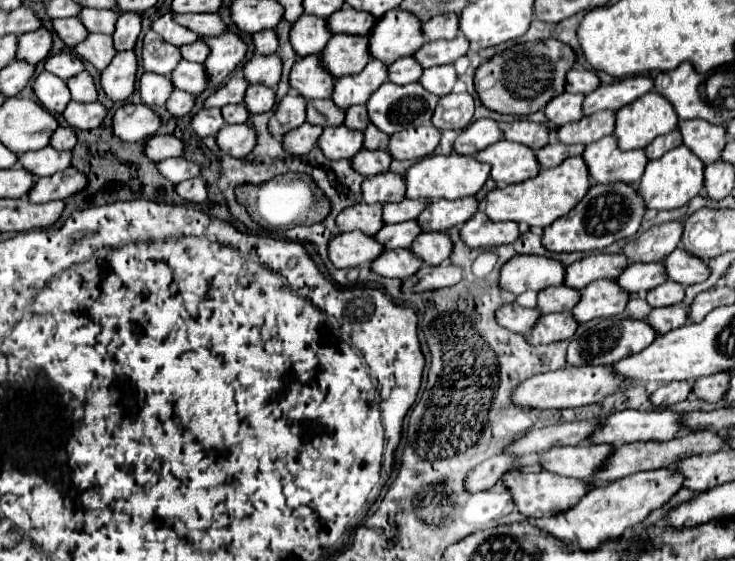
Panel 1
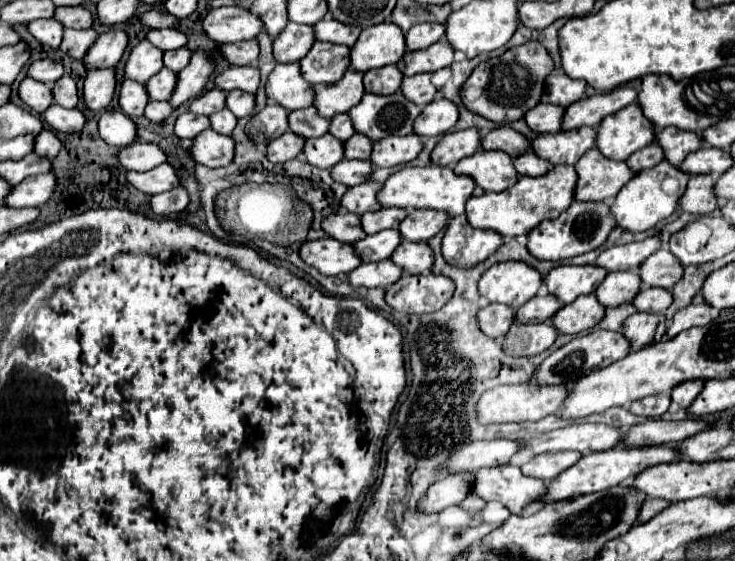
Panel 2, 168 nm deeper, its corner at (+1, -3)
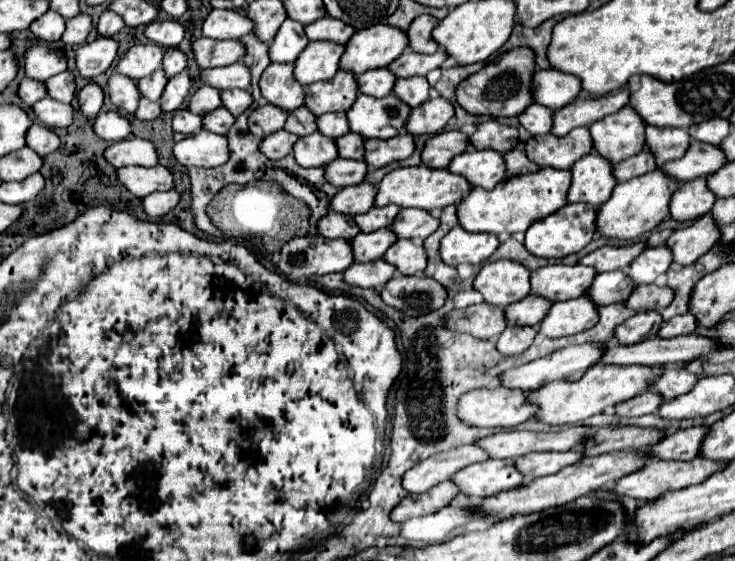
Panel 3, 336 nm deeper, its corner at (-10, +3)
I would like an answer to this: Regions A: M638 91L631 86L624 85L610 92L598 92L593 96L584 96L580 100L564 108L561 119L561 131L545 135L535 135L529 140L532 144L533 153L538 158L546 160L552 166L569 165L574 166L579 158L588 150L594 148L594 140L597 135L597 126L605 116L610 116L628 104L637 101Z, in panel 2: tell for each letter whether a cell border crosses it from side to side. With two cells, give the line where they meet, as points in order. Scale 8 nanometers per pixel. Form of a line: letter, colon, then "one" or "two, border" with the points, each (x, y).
A: two, border (595, 129), (590, 126), (581, 126), (572, 130), (561, 131)

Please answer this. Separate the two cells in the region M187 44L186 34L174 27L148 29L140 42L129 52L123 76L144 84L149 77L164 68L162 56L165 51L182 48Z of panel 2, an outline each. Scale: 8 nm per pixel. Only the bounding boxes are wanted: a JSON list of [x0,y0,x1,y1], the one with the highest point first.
[[142,28,188,51],[123,37,164,84]]

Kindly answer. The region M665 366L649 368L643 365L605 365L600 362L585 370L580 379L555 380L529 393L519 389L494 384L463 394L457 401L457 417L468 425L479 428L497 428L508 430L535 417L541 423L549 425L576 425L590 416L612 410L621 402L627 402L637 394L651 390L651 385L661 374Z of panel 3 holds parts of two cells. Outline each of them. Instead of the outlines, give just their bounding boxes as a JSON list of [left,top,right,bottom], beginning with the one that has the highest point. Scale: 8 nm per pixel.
[[529,362,665,425],[457,383,537,430]]

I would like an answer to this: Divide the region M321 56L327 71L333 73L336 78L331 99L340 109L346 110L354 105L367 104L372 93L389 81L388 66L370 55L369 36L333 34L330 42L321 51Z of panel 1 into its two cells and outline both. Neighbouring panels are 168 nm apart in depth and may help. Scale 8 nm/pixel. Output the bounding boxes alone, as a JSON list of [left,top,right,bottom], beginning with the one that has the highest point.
[[321,34,372,78],[332,58,389,109]]

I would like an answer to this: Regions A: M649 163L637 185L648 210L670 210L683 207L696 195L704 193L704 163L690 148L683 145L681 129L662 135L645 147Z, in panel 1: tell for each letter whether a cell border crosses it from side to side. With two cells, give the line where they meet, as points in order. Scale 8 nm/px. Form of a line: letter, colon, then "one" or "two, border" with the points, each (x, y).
A: two, border (682, 145), (680, 144), (657, 158), (649, 160)

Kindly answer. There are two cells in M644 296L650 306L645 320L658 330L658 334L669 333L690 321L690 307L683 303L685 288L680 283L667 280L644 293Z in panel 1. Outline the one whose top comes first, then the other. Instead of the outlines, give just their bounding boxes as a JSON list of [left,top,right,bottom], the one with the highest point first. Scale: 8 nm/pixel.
[[644,280,685,308],[646,303,690,334]]

